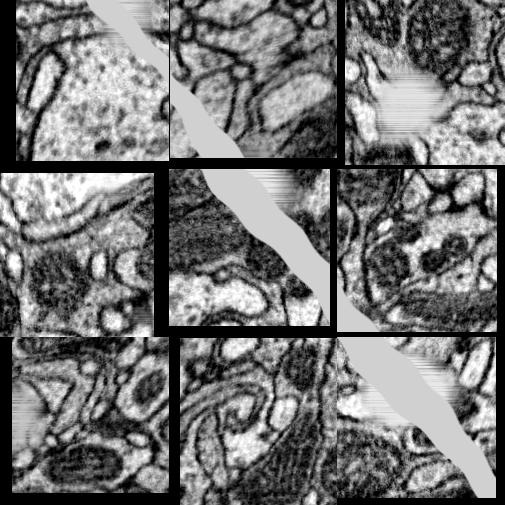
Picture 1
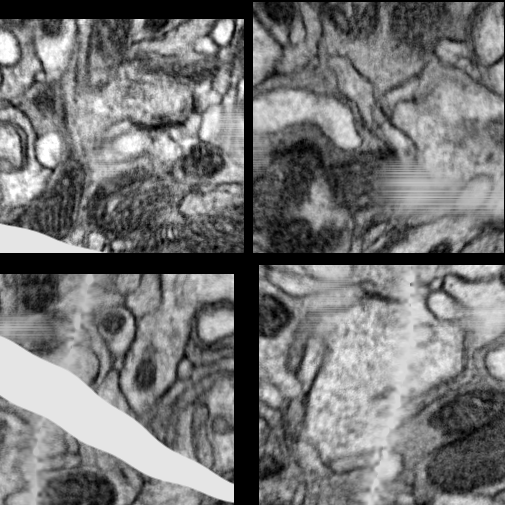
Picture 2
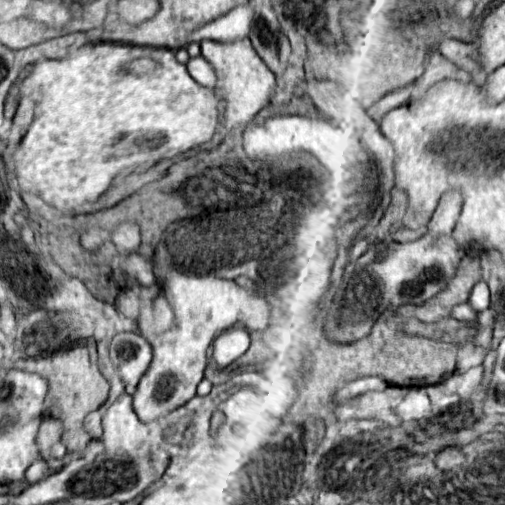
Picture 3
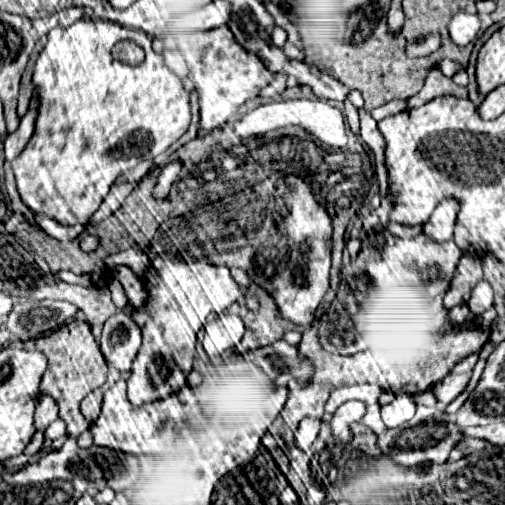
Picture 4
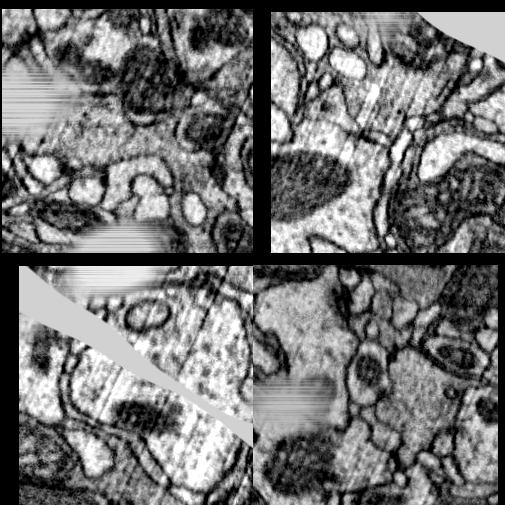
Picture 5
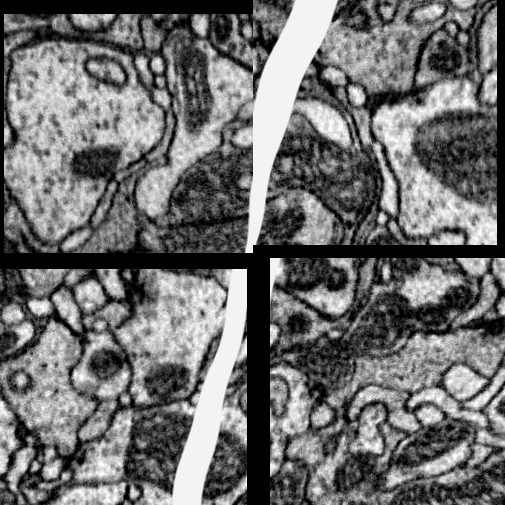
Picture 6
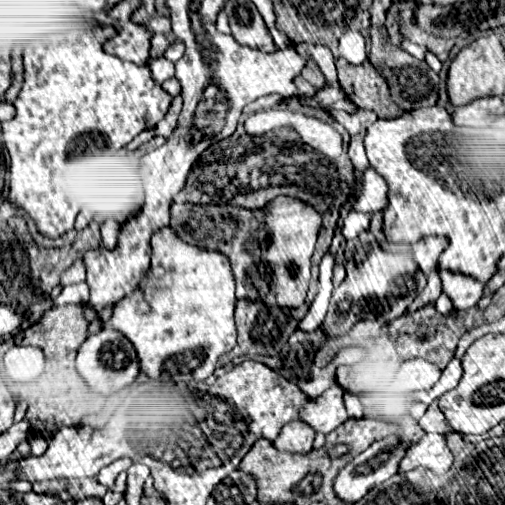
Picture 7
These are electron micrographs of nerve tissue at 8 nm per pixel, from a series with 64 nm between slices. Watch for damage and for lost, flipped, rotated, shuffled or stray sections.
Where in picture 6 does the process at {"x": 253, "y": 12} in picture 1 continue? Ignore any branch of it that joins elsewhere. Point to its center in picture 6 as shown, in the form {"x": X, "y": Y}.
{"x": 200, "y": 22}

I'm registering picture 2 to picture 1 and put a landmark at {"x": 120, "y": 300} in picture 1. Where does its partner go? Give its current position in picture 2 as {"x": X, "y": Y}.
{"x": 409, "y": 504}

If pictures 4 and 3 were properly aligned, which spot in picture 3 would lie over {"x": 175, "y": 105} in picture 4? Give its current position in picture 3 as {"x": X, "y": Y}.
{"x": 195, "y": 109}

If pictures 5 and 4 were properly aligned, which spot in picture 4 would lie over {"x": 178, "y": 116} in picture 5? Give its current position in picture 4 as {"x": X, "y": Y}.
{"x": 316, "y": 351}

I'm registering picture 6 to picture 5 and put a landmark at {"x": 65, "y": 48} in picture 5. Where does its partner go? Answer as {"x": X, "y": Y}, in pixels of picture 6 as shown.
{"x": 467, "y": 290}

